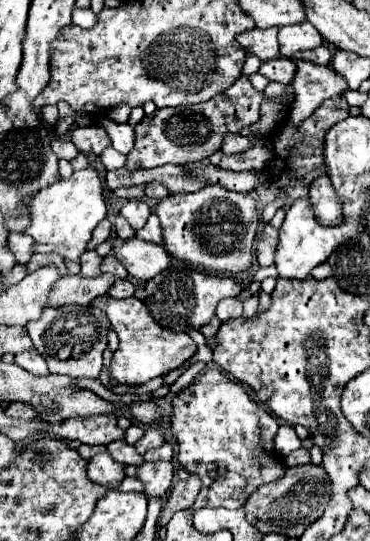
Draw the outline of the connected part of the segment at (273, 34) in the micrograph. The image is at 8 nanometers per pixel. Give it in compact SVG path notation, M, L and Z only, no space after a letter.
M277 27L269 29L251 29L249 33L241 33L237 43L249 53L259 57L261 61L269 61L279 57L279 43L277 43Z

